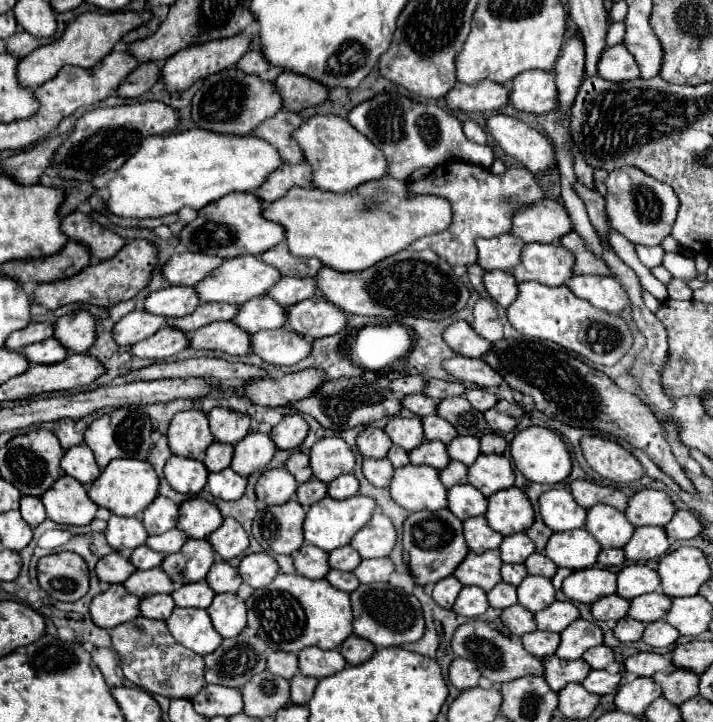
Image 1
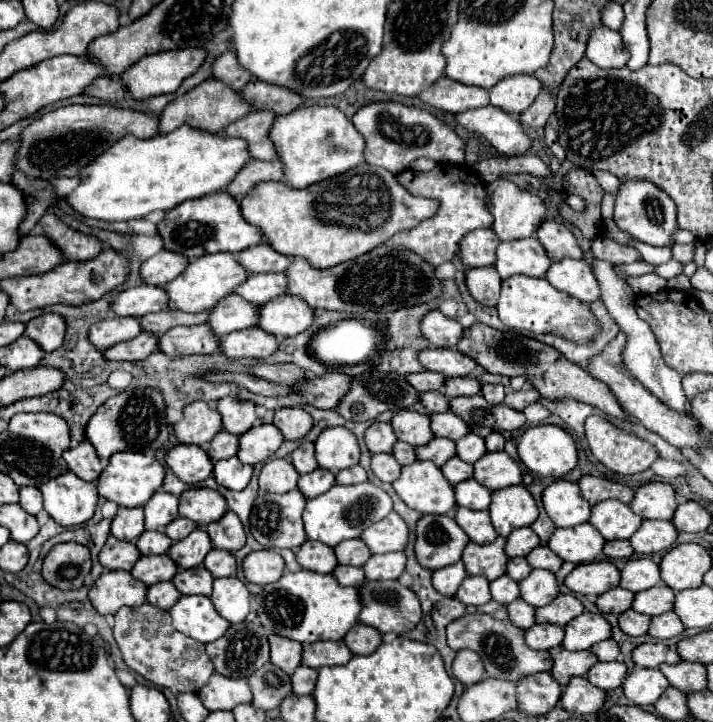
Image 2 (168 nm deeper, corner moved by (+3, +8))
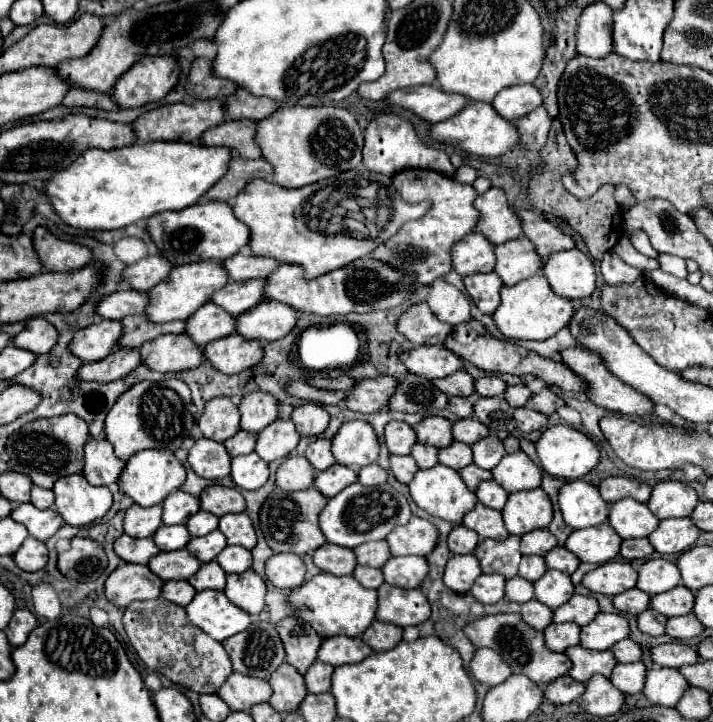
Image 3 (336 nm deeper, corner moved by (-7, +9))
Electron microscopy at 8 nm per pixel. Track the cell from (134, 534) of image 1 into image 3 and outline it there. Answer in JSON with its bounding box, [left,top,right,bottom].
[124,505,162,537]

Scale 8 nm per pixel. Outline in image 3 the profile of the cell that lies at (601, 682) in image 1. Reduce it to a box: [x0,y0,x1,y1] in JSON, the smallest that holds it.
[610,661,646,693]

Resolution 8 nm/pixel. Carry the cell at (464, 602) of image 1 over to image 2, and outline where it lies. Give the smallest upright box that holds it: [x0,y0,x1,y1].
[456,576,490,606]

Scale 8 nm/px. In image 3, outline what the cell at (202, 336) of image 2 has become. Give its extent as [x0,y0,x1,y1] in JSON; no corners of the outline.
[140,333,200,373]

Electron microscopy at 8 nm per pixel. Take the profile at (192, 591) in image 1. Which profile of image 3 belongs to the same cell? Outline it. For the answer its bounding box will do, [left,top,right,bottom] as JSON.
[188,561,226,591]

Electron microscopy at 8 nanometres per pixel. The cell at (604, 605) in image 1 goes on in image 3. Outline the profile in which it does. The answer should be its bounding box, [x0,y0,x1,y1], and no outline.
[612,587,650,615]

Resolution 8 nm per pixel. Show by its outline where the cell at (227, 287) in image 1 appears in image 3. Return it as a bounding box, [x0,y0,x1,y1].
[146,261,228,323]

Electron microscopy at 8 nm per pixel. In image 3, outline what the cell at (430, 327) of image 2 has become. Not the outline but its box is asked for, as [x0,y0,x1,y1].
[396,303,452,345]

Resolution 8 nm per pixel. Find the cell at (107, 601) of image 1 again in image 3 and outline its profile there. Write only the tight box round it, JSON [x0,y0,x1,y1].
[106,563,164,609]

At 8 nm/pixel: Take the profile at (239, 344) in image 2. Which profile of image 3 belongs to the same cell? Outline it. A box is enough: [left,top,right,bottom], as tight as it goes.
[202,333,262,375]

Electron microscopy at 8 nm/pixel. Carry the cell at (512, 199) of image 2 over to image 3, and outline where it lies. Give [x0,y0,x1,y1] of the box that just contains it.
[474,187,522,245]

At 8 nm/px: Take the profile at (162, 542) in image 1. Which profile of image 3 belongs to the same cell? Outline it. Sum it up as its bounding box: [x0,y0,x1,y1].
[186,511,218,537]

